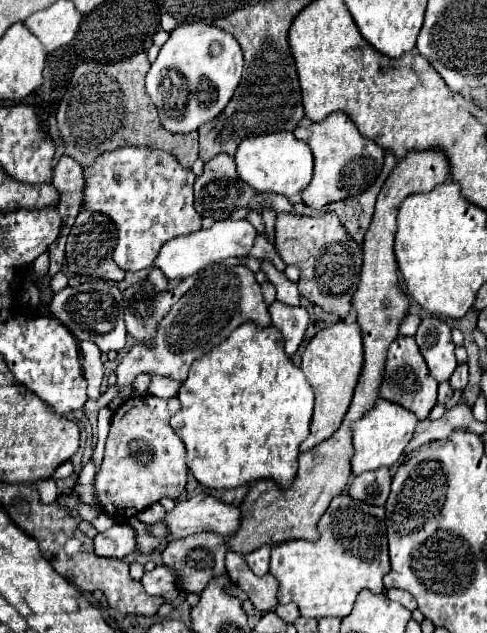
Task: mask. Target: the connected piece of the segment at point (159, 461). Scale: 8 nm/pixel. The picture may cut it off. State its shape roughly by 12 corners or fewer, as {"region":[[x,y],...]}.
{"region":[[177,397],[127,399],[95,477],[109,517],[185,489]]}

